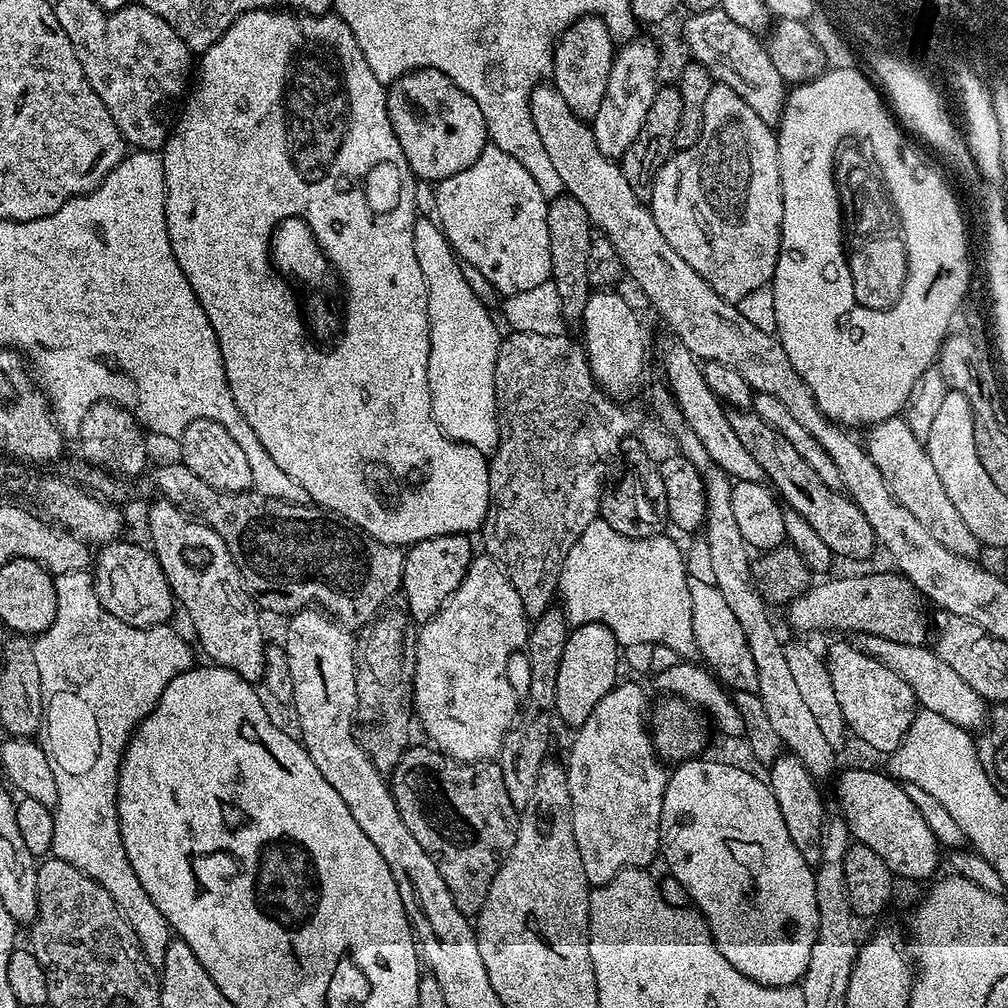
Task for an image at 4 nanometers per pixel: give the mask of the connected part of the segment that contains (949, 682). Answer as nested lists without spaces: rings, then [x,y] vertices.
[[[870,632],[857,635],[854,643],[867,656],[882,662],[886,670],[894,670],[894,674],[898,674],[898,678],[902,678],[902,682],[910,686],[917,705],[923,711],[942,714],[946,722],[954,722],[954,726],[965,730],[980,730],[985,727],[986,701],[977,692],[970,690],[970,686],[966,686],[966,682],[962,682],[957,672],[950,670],[950,666],[946,666],[946,662],[942,662],[940,655],[931,647],[894,642],[894,638],[882,638]]]

